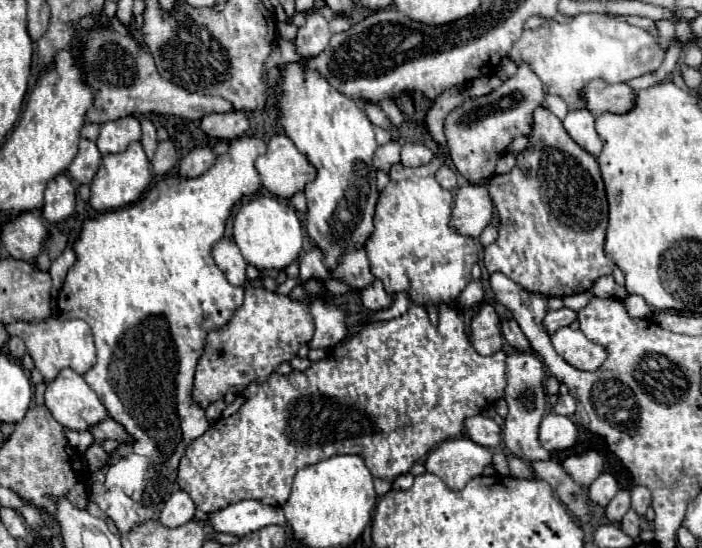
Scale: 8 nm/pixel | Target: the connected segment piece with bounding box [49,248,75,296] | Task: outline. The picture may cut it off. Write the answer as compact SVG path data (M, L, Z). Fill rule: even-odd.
M65 248L65 252L61 252L61 254L53 260L51 270L49 270L51 280L53 280L53 296L55 296L55 294L59 292L59 288L63 286L65 274L67 274L67 270L69 270L73 264L75 264L75 252L73 252L73 248Z

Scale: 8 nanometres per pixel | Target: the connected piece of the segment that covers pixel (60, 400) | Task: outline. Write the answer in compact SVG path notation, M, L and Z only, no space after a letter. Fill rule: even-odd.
M71 368L61 370L59 376L47 384L45 406L61 426L77 432L85 432L109 416L83 376Z

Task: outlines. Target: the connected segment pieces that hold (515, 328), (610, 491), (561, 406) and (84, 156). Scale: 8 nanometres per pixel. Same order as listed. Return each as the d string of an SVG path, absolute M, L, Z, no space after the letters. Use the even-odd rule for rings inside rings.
M503 320L501 322L501 330L503 330L503 336L505 340L519 352L531 352L531 346L529 346L529 340L525 338L525 334L521 332L519 324L515 320Z
M605 472L589 486L589 498L593 504L599 504L605 508L611 502L611 498L617 494L617 490L619 490L617 480Z
M565 394L565 396L559 396L557 404L553 406L555 414L563 414L563 416L571 416L575 412L575 406L577 406L577 400L571 396L571 394Z
M79 140L79 152L69 166L69 174L79 184L91 184L97 168L101 164L101 152L97 150L93 140Z

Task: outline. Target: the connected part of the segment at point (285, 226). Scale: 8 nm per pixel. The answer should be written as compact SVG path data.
M259 196L243 204L233 220L233 240L239 246L247 264L257 270L283 270L299 258L303 244L303 230L293 208L285 200L273 196Z

